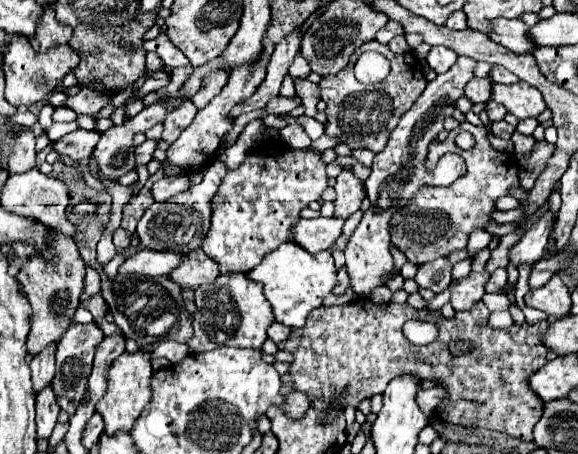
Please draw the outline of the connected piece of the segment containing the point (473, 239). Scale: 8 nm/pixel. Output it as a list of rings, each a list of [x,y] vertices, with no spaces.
[[[475,230],[475,232],[469,236],[469,244],[467,244],[469,256],[475,256],[481,248],[487,248],[487,246],[489,246],[489,240],[491,240],[491,234],[489,234],[489,232],[485,232],[485,230]]]

